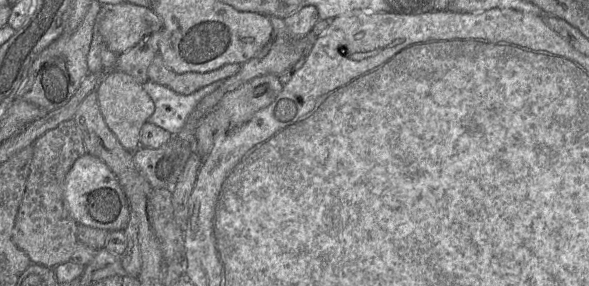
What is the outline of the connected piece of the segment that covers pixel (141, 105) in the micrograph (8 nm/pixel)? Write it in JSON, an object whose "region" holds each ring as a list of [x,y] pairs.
{"region":[[[114,70],[103,77],[96,91],[99,108],[107,126],[126,150],[135,151],[140,146],[141,127],[155,109],[155,104],[145,91],[143,84],[127,73]]]}

